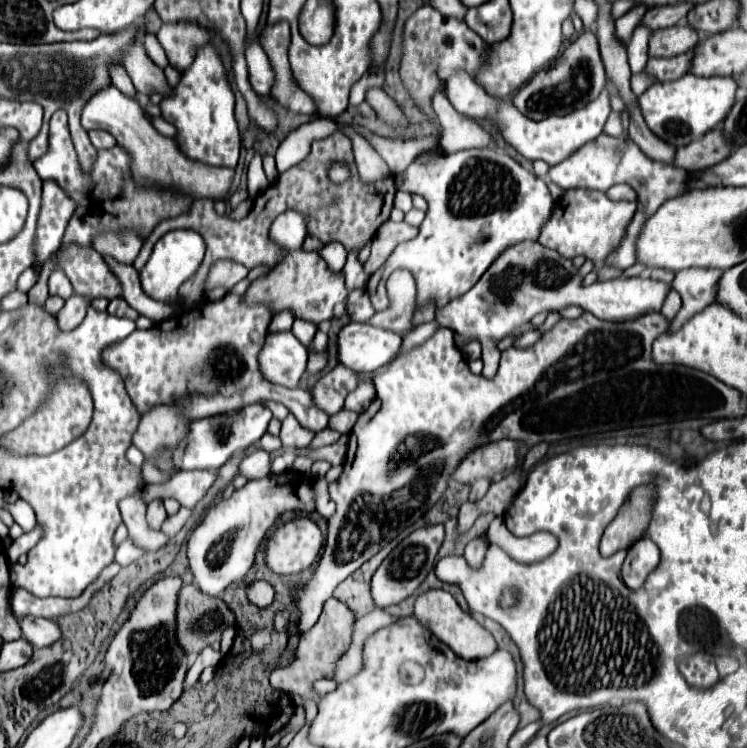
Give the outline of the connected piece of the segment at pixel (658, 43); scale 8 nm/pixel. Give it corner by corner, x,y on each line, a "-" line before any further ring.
672,26
652,32
648,42
648,56
676,56
692,50
700,36
690,26

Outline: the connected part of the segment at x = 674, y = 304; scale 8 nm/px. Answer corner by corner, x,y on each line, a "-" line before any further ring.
674,290
668,294
668,298
666,298
666,302
664,302
660,312
664,312
664,316
668,316
668,310
674,310
674,312
680,310
680,294
674,292

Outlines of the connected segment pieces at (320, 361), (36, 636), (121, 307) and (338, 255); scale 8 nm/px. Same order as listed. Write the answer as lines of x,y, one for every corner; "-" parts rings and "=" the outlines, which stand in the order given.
326,352
310,354
308,358
308,372
320,372
326,366
=
24,616
24,620
18,620
22,638
28,640
34,648
44,648
50,646
60,638
58,624
46,618
34,618
34,616
=
112,300
106,308
108,314
112,316
118,316
118,318
130,318
130,320
136,320
138,318
138,312
134,308
130,308
124,300
=
328,242
320,248
320,256
328,262
332,270
342,270
346,262
346,248
340,242

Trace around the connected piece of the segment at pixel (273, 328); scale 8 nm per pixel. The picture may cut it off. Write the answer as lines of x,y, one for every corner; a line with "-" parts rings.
280,312
278,316
274,316
272,324
270,324
270,332
282,332
282,330
290,330
294,322
294,316
290,312

